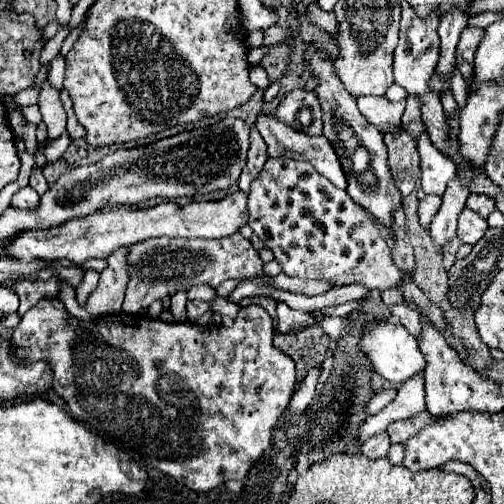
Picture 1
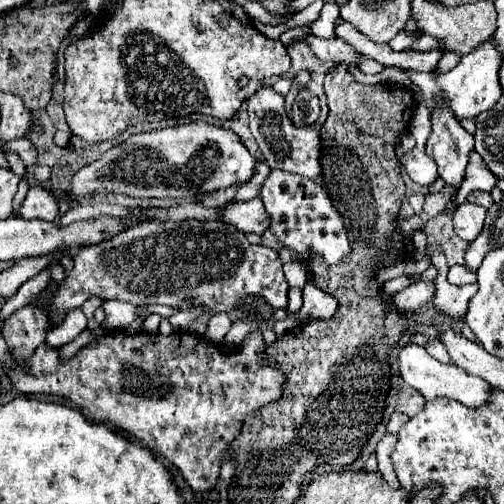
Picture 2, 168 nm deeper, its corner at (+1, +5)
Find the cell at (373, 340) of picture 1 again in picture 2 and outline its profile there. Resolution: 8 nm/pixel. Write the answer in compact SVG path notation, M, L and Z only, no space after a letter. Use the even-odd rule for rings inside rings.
M410 344L400 350L400 372L402 372L402 380L406 384L410 384L414 390L418 390L426 400L446 396L446 398L458 400L460 404L464 404L468 408L480 408L480 406L488 404L490 394L494 390L492 386L488 386L488 382L468 374L466 370L460 370L460 366L456 366L456 364L440 364L424 348L420 348L416 344Z

